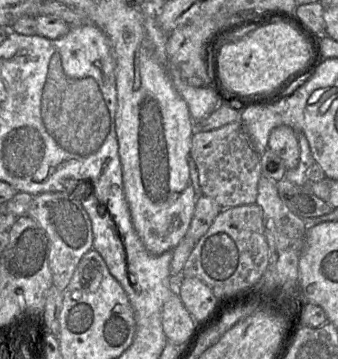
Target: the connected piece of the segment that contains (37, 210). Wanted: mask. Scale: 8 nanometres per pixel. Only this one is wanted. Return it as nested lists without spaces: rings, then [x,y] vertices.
[[[44,192],[33,196],[31,205],[25,215],[34,219],[48,236],[52,285],[63,292],[82,256],[92,249],[92,229],[89,216],[80,201],[63,192]]]

